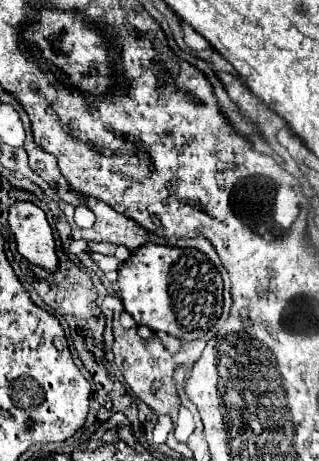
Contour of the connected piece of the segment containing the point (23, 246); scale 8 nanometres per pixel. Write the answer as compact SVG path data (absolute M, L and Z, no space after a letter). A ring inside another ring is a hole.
M15 202L9 208L7 222L15 236L17 250L23 258L45 270L57 268L51 226L39 206L35 206L33 202Z

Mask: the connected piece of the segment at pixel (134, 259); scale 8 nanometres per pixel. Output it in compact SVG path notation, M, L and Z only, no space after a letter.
M147 242L121 264L117 294L137 326L165 332L183 342L203 338L219 320L223 306L223 280L215 264L195 248L171 248Z

